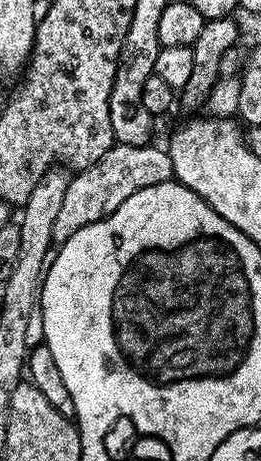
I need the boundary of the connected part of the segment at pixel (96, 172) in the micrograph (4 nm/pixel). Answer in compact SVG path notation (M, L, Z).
M156 143L146 145L113 144L106 155L98 163L88 169L79 170L69 180L66 196L62 198L62 207L54 222L53 242L63 243L74 235L74 231L82 231L90 223L98 223L104 217L110 216L134 191L142 191L142 187L154 187L163 181L173 180L172 164L167 148L156 146Z

